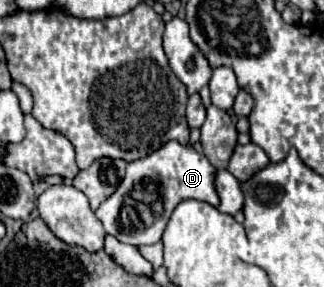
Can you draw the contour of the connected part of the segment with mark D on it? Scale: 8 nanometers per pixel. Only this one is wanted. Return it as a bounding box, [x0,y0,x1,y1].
[95,141,219,245]

